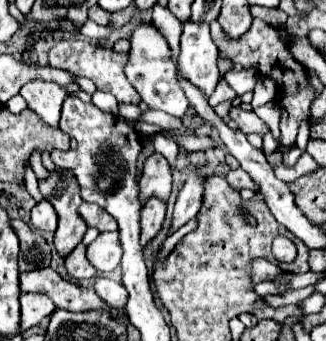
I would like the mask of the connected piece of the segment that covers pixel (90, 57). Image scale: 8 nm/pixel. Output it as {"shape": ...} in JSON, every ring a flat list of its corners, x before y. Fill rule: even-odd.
{"shape":[[58,41,50,53,50,65,56,69,64,69,72,75,80,75,80,77,88,77,94,81,98,91,108,91,116,97,118,103,134,103,138,105,142,99,138,95,138,91,130,85,130,81,124,75,124,67,128,63,128,53,116,53,112,49,106,47,96,47,90,45,86,41]]}

